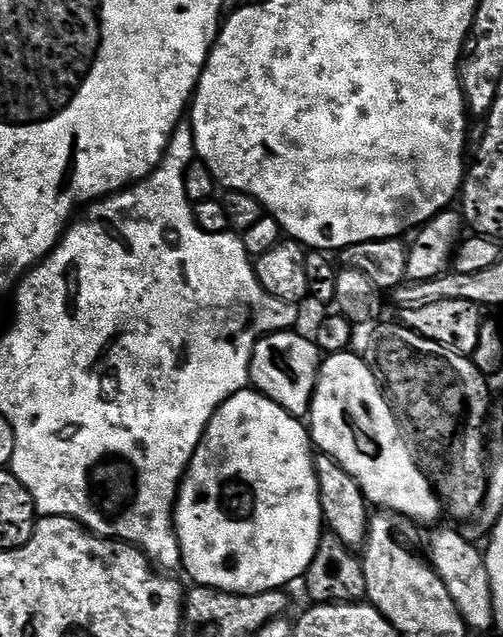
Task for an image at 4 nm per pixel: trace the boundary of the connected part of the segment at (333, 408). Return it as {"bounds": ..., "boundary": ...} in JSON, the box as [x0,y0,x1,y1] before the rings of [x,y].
{"bounds":[308,350,444,524],"boundary":[[[354,350],[332,353],[323,359],[318,379],[314,382],[314,397],[310,399],[308,431],[313,447],[321,455],[331,456],[341,468],[352,474],[352,478],[356,478],[360,490],[366,495],[367,504],[395,517],[407,516],[418,524],[439,523],[438,515],[441,517],[444,509],[434,485],[422,471],[394,409],[378,384],[373,368],[363,357],[361,360]]]}

